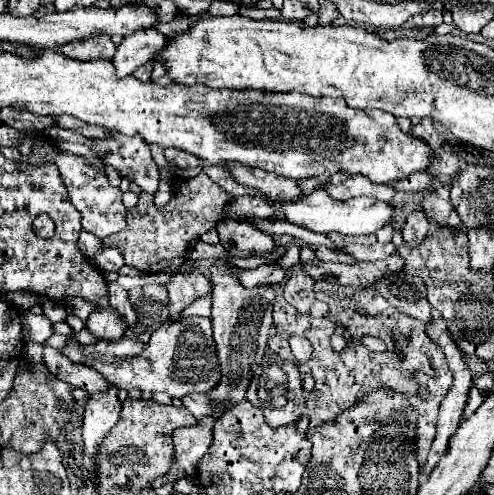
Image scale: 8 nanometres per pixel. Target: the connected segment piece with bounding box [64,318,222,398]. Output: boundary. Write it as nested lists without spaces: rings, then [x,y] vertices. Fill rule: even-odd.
[[[186,318],[182,322],[172,322],[170,326],[160,326],[152,334],[146,350],[140,356],[116,358],[112,354],[104,354],[104,356],[88,358],[86,354],[82,354],[82,344],[72,338],[66,340],[64,356],[70,362],[92,366],[118,388],[166,392],[174,398],[184,398],[190,392],[208,392],[218,386],[218,380],[222,376],[218,366],[218,356],[216,356],[216,344],[212,338],[210,318]]]

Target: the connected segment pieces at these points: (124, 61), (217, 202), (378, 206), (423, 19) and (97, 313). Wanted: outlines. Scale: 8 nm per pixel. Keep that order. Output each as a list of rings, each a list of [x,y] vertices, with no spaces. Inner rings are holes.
[[[154,28],[138,30],[136,34],[126,36],[112,60],[116,74],[124,78],[132,74],[138,66],[144,66],[146,62],[154,62],[160,50],[164,50],[164,42],[166,42],[166,36]]]
[[[200,173],[182,184],[174,184],[172,200],[166,206],[156,208],[152,200],[152,194],[142,192],[138,206],[128,211],[124,233],[118,232],[111,240],[102,241],[103,244],[118,248],[124,254],[125,264],[150,274],[178,272],[178,268],[186,262],[190,242],[214,228],[214,224],[220,220],[220,214],[224,214],[224,206],[228,206],[232,198],[222,188],[218,188],[206,174]]]
[[[324,188],[314,190],[312,194],[306,194],[298,202],[284,202],[282,214],[286,216],[288,222],[304,226],[312,232],[322,232],[322,234],[340,232],[340,234],[348,234],[348,236],[374,234],[382,226],[394,222],[394,206],[388,202],[382,202],[376,198],[366,198],[366,196],[352,198],[348,202],[336,202],[336,200],[332,200],[332,196]]]
[[[424,12],[420,16],[414,16],[414,26],[426,28],[426,26],[440,26],[442,24],[442,12]]]
[[[110,306],[106,308],[98,308],[88,316],[86,328],[98,338],[98,340],[118,340],[126,334],[128,324],[124,322],[124,318],[120,318],[120,314],[116,314],[116,310],[112,310]]]

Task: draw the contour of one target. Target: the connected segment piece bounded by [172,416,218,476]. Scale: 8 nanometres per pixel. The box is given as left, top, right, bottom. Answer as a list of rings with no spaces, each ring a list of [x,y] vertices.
[[[208,416],[200,420],[200,424],[190,426],[190,428],[180,428],[174,430],[174,460],[186,470],[188,476],[196,472],[198,460],[206,454],[212,442],[212,428],[218,416]]]

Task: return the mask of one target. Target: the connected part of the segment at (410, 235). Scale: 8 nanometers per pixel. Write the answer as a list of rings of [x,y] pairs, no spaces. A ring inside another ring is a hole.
[[[412,212],[404,224],[402,236],[408,246],[418,246],[430,230],[430,222],[424,218],[424,212]]]

